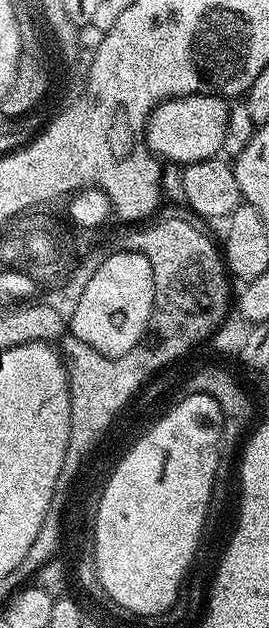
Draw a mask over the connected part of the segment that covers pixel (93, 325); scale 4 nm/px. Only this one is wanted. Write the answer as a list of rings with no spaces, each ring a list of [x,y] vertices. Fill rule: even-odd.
[[[120,248],[114,253],[117,254],[109,253],[104,257],[98,272],[90,276],[90,284],[86,284],[86,292],[82,292],[82,300],[78,300],[74,315],[77,336],[84,338],[88,350],[96,350],[98,353],[107,350],[111,354],[120,354],[120,351],[128,350],[136,342],[135,334],[143,330],[146,308],[154,301],[154,272],[150,260],[146,260],[146,256],[142,256],[134,248]],[[91,310],[97,310],[96,318]],[[107,310],[128,318],[131,326],[124,322],[116,323],[107,314]]]

